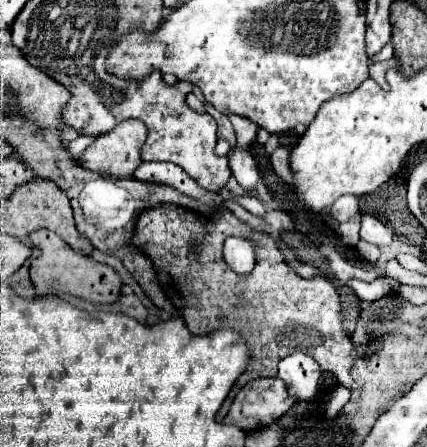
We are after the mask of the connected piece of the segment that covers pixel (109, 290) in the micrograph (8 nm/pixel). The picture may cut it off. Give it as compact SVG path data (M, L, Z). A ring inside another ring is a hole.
M46 228L32 232L28 238L38 248L38 256L30 264L30 278L36 286L36 294L46 294L46 292L74 294L90 302L108 302L108 304L118 300L122 290L122 278L114 268L72 250L64 240L60 240L54 232Z

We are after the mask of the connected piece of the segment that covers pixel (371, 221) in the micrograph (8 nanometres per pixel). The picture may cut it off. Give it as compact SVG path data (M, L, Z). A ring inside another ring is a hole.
M362 214L360 238L376 246L390 246L396 242L396 234L390 230L390 226L374 214Z

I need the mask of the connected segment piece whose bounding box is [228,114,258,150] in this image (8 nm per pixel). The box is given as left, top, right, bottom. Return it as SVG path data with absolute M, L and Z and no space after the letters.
M228 114L230 122L234 124L234 130L236 130L236 136L238 136L238 142L236 142L236 148L248 148L254 140L256 140L256 132L258 132L258 126L248 120L248 118L240 118L236 114Z

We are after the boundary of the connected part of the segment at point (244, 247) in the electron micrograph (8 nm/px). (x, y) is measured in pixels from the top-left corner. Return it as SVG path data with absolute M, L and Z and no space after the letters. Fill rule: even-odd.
M240 236L226 238L224 262L236 274L250 274L256 266L256 242L250 238L240 238Z

